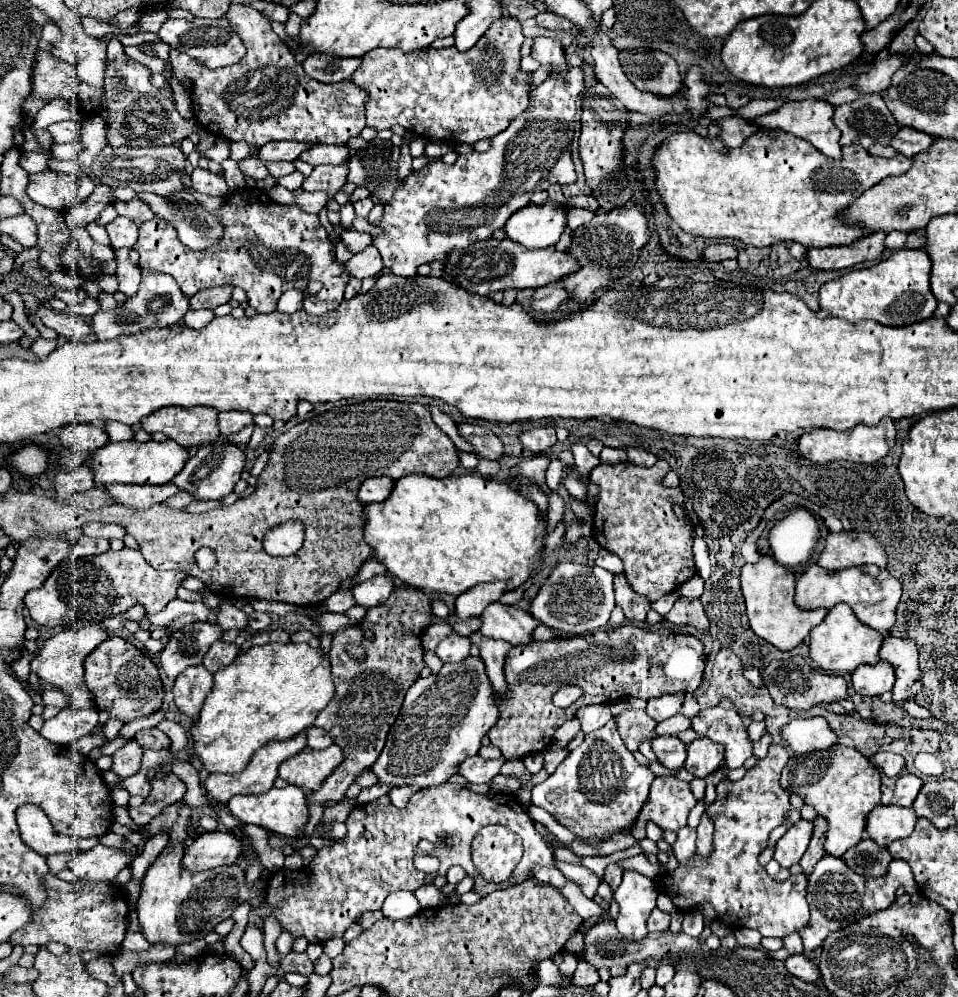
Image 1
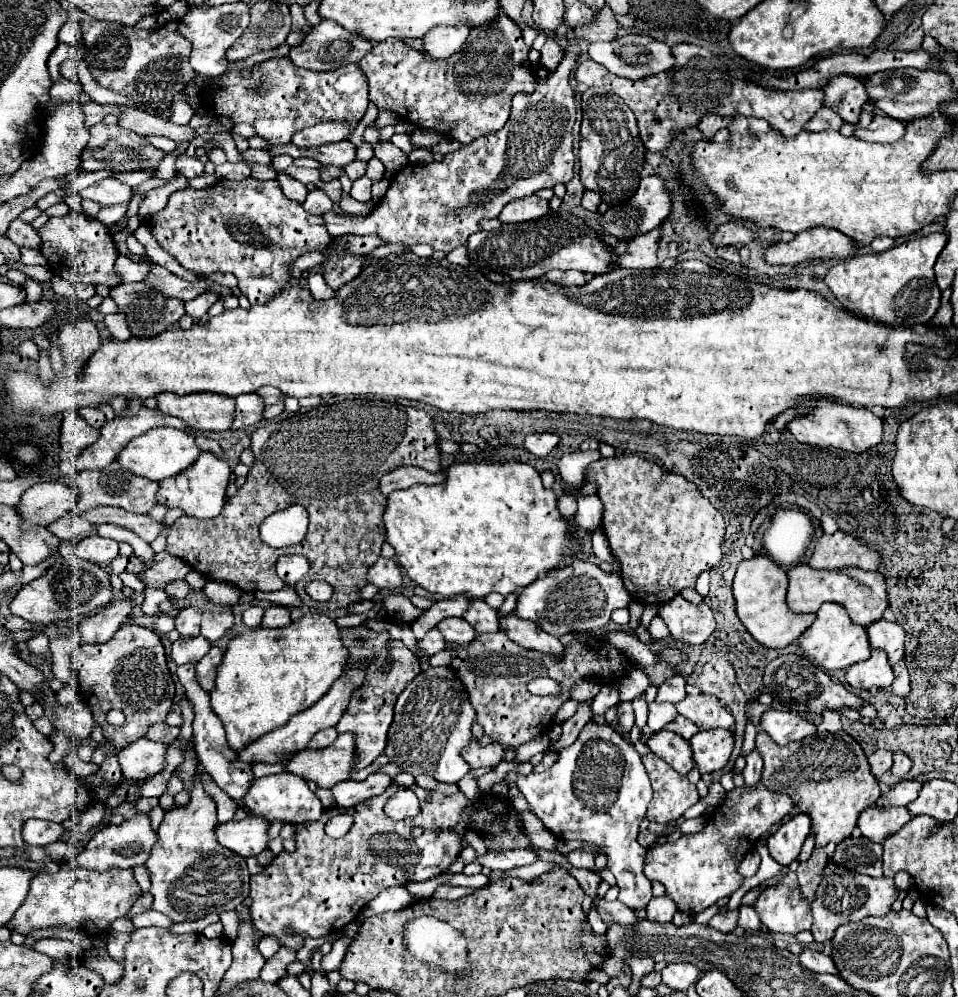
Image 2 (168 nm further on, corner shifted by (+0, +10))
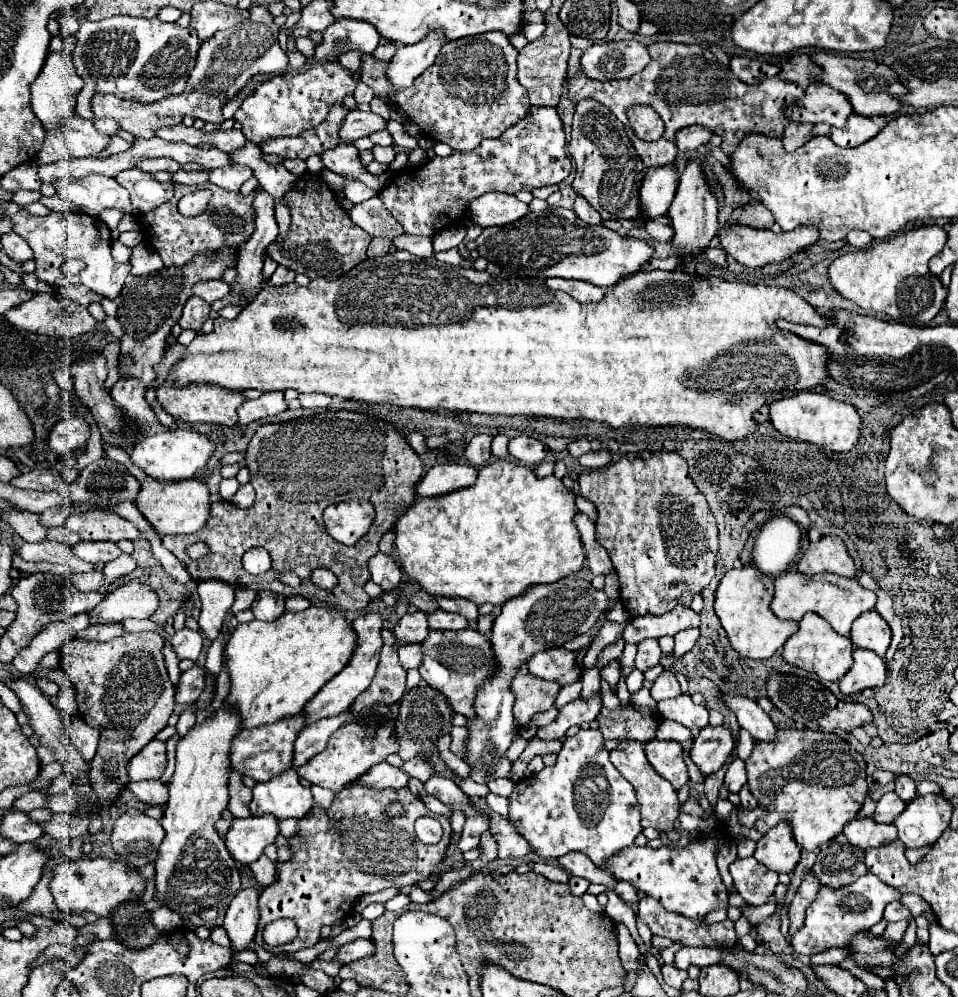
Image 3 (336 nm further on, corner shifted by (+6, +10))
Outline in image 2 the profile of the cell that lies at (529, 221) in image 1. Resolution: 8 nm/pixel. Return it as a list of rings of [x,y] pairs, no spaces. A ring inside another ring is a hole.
[[[527,196],[521,200],[513,200],[503,208],[499,214],[501,222],[507,224],[517,224],[517,222],[527,222],[527,220],[537,220],[549,212],[549,202],[541,200],[539,196]]]

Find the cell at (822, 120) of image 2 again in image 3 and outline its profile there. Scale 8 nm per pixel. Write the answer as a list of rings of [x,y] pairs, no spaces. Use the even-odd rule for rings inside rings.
[[[791,122],[789,128],[785,128],[785,134],[783,134],[783,144],[787,150],[795,150],[799,148],[801,144],[805,144],[809,138],[811,138],[811,132],[813,132],[813,124],[797,124],[797,122]]]

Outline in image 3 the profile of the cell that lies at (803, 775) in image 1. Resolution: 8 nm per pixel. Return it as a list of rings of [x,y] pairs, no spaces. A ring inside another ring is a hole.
[[[779,730],[775,744],[755,742],[745,764],[751,792],[759,806],[769,808],[769,816],[757,822],[757,830],[765,834],[777,822],[787,820],[793,828],[795,842],[807,852],[817,850],[841,834],[845,822],[857,818],[869,794],[863,756],[845,738],[833,732]],[[781,800],[783,808],[779,806]]]

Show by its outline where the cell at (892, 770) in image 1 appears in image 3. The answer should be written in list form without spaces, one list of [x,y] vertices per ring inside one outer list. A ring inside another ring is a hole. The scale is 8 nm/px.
[[[899,774],[895,778],[895,792],[905,800],[905,802],[911,802],[915,796],[917,796],[917,784],[905,776],[905,774]]]

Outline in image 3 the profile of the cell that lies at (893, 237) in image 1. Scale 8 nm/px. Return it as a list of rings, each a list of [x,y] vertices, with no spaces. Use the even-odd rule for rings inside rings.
[[[858,229],[849,232],[846,237],[847,243],[857,248],[866,247],[872,240],[873,237],[869,233]]]

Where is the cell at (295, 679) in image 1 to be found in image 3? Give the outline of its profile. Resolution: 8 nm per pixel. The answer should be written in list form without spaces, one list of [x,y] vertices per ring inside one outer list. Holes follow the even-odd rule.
[[[311,606],[303,612],[285,612],[275,622],[251,620],[247,624],[239,624],[225,648],[223,666],[231,678],[231,690],[225,698],[225,708],[237,712],[241,716],[241,728],[259,728],[265,724],[273,724],[281,718],[295,716],[303,710],[303,704],[309,702],[335,674],[343,670],[349,662],[349,656],[355,648],[355,632],[345,622],[343,612],[329,606]]]

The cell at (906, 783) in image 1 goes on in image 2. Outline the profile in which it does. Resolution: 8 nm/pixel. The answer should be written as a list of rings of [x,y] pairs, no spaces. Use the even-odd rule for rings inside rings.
[[[901,780],[889,794],[887,794],[887,808],[893,806],[907,806],[909,802],[913,802],[921,790],[921,782],[917,780]]]

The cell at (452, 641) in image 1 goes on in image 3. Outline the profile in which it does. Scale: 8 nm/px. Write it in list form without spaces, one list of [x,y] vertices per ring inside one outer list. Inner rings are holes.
[[[435,610],[429,614],[431,630],[463,630],[467,626],[469,626],[469,622],[459,614],[451,614],[445,610]]]

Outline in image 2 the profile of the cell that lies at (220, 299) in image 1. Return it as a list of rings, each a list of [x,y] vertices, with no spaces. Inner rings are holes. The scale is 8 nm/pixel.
[[[207,292],[207,294],[201,294],[197,296],[195,300],[189,300],[185,302],[185,312],[197,322],[199,318],[203,318],[207,314],[207,310],[219,300],[219,296],[215,292]]]

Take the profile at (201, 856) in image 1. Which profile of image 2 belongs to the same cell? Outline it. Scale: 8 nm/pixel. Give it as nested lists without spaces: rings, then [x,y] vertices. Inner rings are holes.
[[[247,816],[245,820],[233,820],[227,824],[219,824],[217,826],[217,840],[237,852],[243,858],[249,856],[257,856],[259,852],[263,852],[269,844],[269,824],[267,820],[259,820],[255,816]]]

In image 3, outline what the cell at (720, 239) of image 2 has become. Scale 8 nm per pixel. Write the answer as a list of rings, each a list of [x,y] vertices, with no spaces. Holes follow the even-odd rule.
[[[747,204],[747,206],[739,208],[739,218],[735,220],[735,224],[769,230],[775,224],[775,220],[773,220],[773,214],[763,204],[757,204],[757,206]]]

